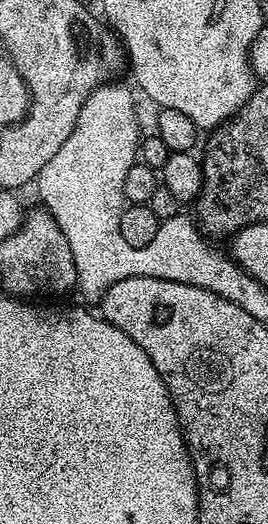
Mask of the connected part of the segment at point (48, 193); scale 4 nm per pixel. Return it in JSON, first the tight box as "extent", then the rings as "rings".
{"extent":[35,82,173,302],"rings":[[[102,82],[83,102],[83,110],[79,110],[79,118],[63,146],[55,153],[55,158],[43,166],[40,176],[35,181],[35,189],[41,195],[40,203],[46,212],[51,213],[59,230],[63,230],[63,238],[67,238],[67,246],[71,246],[71,254],[75,258],[77,285],[82,294],[93,302],[100,302],[106,290],[121,280],[121,272],[129,276],[164,276],[172,277],[173,244],[164,238],[158,239],[147,248],[127,246],[123,242],[123,234],[119,234],[119,218],[125,195],[123,182],[127,178],[127,170],[139,156],[139,131],[137,132],[137,108],[133,105],[133,96],[121,84]]]}

